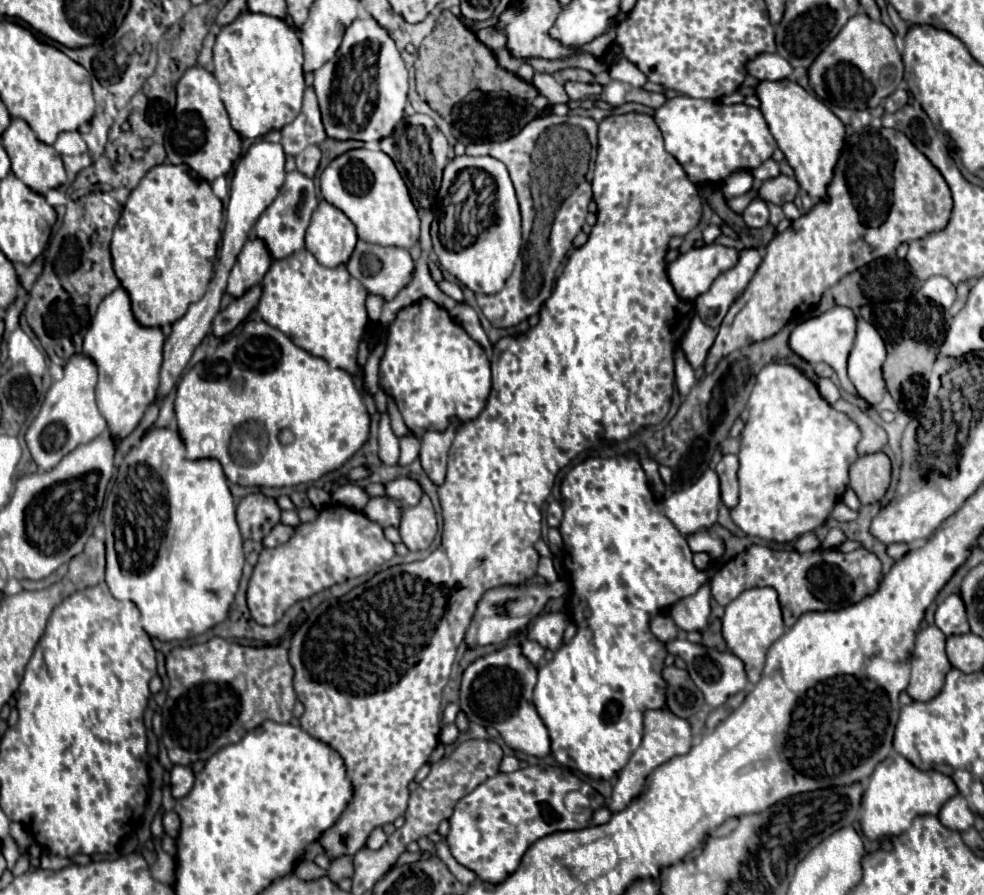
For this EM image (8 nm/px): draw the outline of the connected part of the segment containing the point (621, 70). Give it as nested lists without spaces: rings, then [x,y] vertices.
[[[620,60],[618,64],[614,64],[612,68],[610,68],[610,76],[612,76],[612,80],[620,80],[620,82],[628,82],[628,84],[632,84],[632,86],[636,86],[636,88],[642,88],[644,84],[646,84],[646,76],[632,64],[632,62],[628,62],[628,60]]]

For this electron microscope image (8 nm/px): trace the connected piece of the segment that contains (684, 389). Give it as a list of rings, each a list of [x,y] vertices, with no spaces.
[[[678,348],[674,352],[674,366],[676,366],[676,386],[678,386],[680,394],[686,396],[690,392],[690,388],[696,384],[696,370],[686,360],[686,354],[682,352],[682,348]]]

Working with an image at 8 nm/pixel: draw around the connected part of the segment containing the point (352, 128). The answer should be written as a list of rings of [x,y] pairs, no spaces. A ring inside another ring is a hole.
[[[372,16],[356,18],[344,32],[336,60],[328,60],[328,64],[314,72],[314,90],[330,138],[378,142],[390,136],[402,120],[408,94],[408,70],[388,30]],[[346,78],[352,82],[350,88],[346,88]]]

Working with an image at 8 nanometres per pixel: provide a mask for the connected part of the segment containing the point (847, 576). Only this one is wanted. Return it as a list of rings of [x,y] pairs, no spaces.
[[[750,546],[714,574],[710,588],[712,598],[720,606],[728,606],[742,590],[770,586],[778,592],[784,626],[790,628],[804,612],[828,612],[858,604],[860,600],[864,600],[864,596],[876,592],[880,574],[880,558],[866,548],[858,548],[848,554],[838,550],[814,550],[800,554],[796,550],[788,552],[772,550],[766,546]]]

